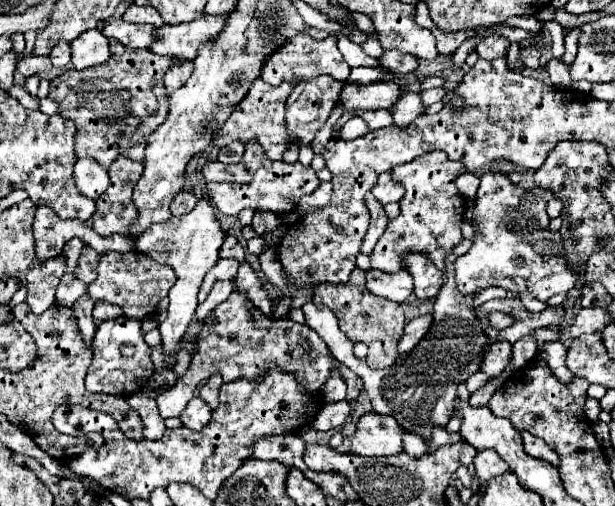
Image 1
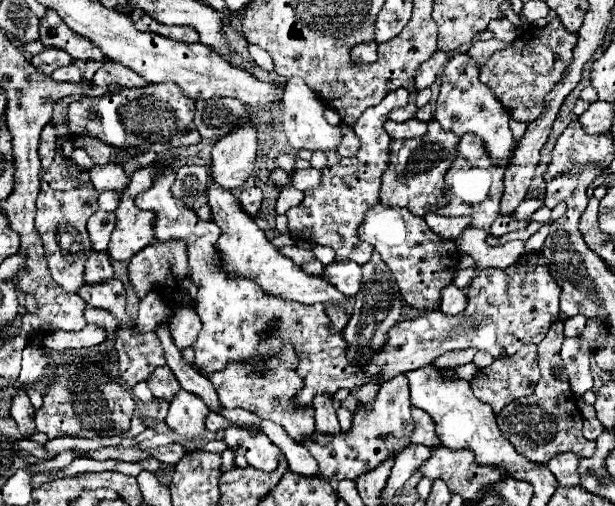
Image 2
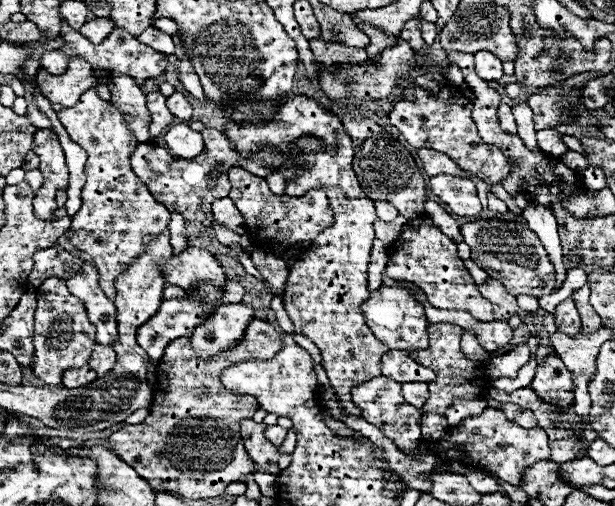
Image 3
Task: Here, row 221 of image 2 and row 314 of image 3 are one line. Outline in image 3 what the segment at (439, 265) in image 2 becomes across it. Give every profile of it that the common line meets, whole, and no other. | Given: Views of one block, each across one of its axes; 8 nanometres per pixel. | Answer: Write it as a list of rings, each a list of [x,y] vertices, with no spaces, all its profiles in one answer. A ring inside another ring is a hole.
[[[384,286],[378,288],[378,292],[372,292],[366,304],[362,304],[362,314],[366,318],[366,324],[372,328],[374,336],[386,344],[388,350],[406,350],[410,348],[426,348],[428,336],[426,336],[426,316],[422,306],[408,294],[408,290],[398,286]]]

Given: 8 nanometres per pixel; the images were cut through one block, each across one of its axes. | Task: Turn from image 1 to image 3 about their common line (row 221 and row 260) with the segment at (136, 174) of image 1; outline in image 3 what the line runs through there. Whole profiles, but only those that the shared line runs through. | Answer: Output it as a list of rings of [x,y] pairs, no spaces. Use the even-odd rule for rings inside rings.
[[[90,88],[80,96],[80,102],[76,106],[62,108],[58,112],[58,118],[60,118],[62,126],[66,128],[66,132],[70,134],[72,142],[76,142],[78,146],[82,146],[88,152],[88,162],[84,166],[86,184],[82,188],[82,208],[72,218],[72,232],[68,234],[68,240],[74,248],[86,252],[92,258],[92,262],[96,264],[96,268],[100,272],[102,290],[106,292],[106,296],[110,300],[114,300],[114,296],[116,296],[116,288],[114,288],[116,278],[130,266],[130,262],[134,258],[138,258],[142,252],[146,252],[146,244],[142,242],[144,236],[158,236],[162,230],[168,228],[170,212],[164,204],[160,204],[152,198],[146,184],[142,184],[142,180],[132,172],[130,154],[138,146],[138,140],[126,124],[126,114],[120,112],[116,104],[112,104],[108,100],[102,100],[96,94],[96,90]]]

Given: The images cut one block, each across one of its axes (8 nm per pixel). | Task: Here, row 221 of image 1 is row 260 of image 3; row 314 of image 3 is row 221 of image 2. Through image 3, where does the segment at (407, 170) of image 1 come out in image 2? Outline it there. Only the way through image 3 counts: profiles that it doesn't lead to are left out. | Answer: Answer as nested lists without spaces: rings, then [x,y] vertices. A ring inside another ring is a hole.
[[[466,134],[460,140],[458,146],[458,154],[452,162],[452,168],[446,172],[446,186],[448,190],[448,198],[450,204],[444,208],[438,208],[438,214],[442,216],[470,216],[474,228],[482,228],[486,232],[490,232],[492,222],[500,216],[500,198],[504,192],[504,184],[502,184],[502,176],[506,170],[508,162],[494,162],[486,148],[482,146],[482,138],[478,138],[476,134]]]

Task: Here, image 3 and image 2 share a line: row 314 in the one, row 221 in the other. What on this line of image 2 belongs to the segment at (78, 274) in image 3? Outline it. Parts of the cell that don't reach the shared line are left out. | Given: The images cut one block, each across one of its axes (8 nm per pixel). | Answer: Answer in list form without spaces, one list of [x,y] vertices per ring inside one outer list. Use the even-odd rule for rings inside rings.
[[[98,210],[88,220],[88,234],[90,234],[90,240],[92,240],[92,248],[96,252],[106,252],[110,234],[114,230],[114,222],[116,222],[114,212],[104,212],[104,210]]]

